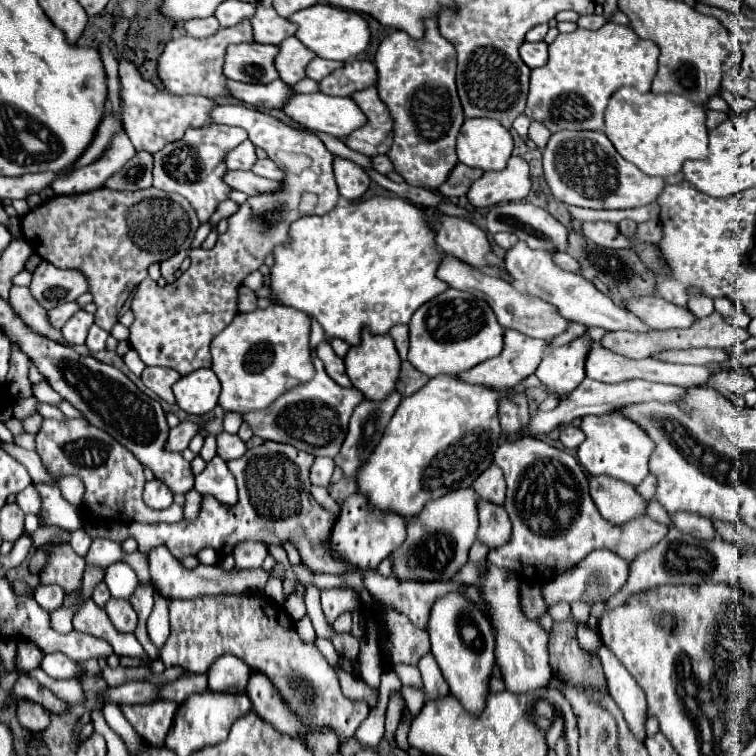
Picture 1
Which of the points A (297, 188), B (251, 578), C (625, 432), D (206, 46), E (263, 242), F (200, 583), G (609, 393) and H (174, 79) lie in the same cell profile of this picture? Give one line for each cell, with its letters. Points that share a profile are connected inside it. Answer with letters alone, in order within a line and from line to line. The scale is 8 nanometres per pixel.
A E
B F
C
D H
G

